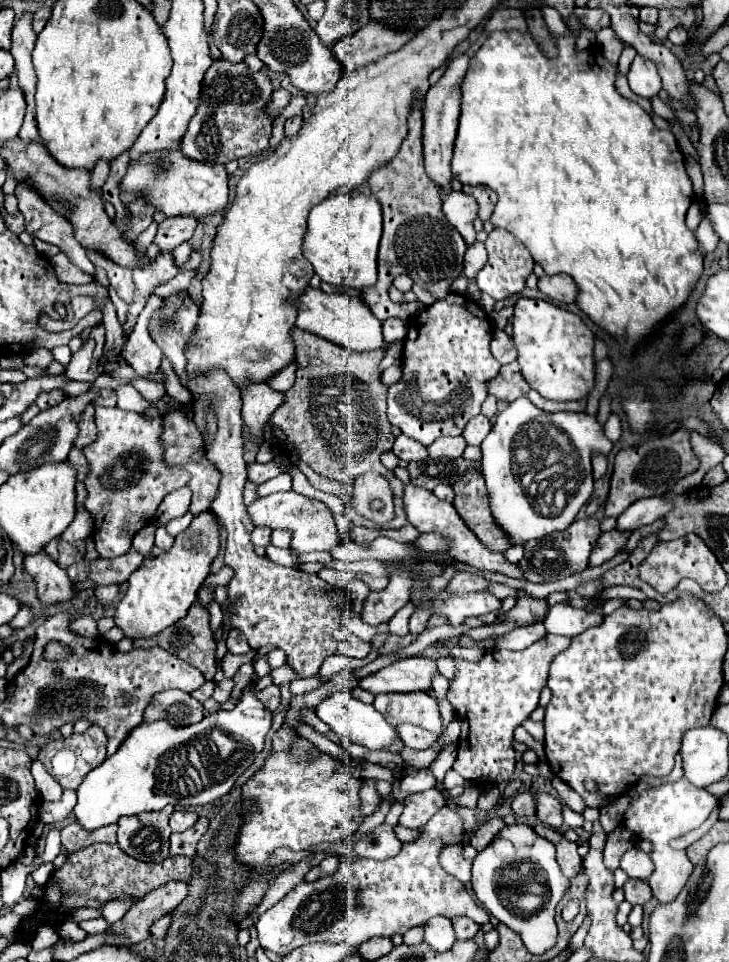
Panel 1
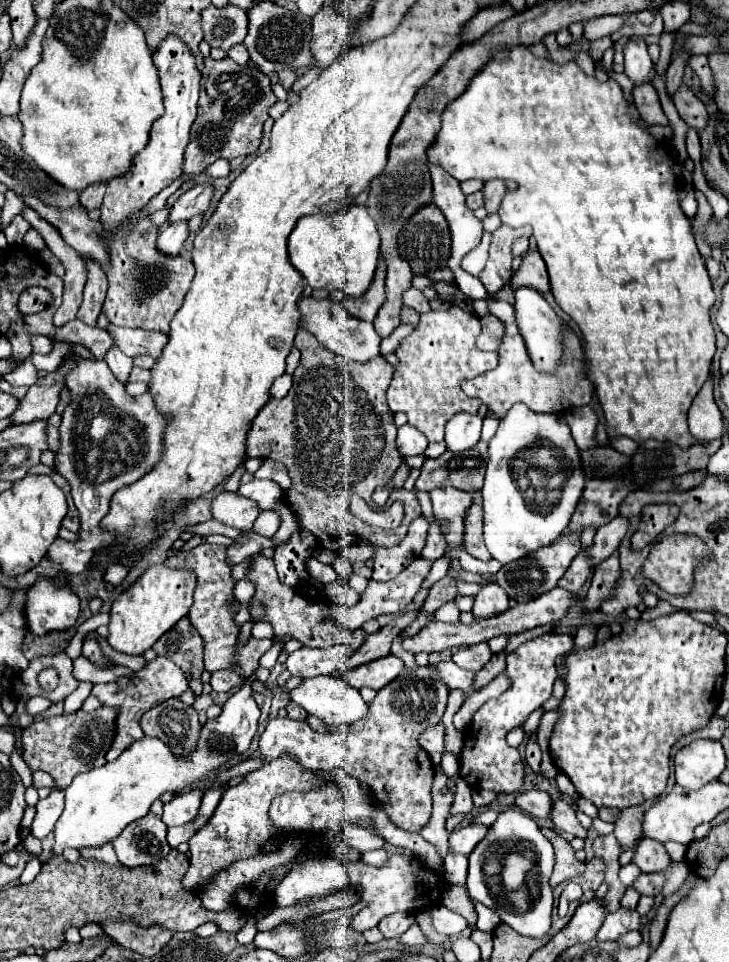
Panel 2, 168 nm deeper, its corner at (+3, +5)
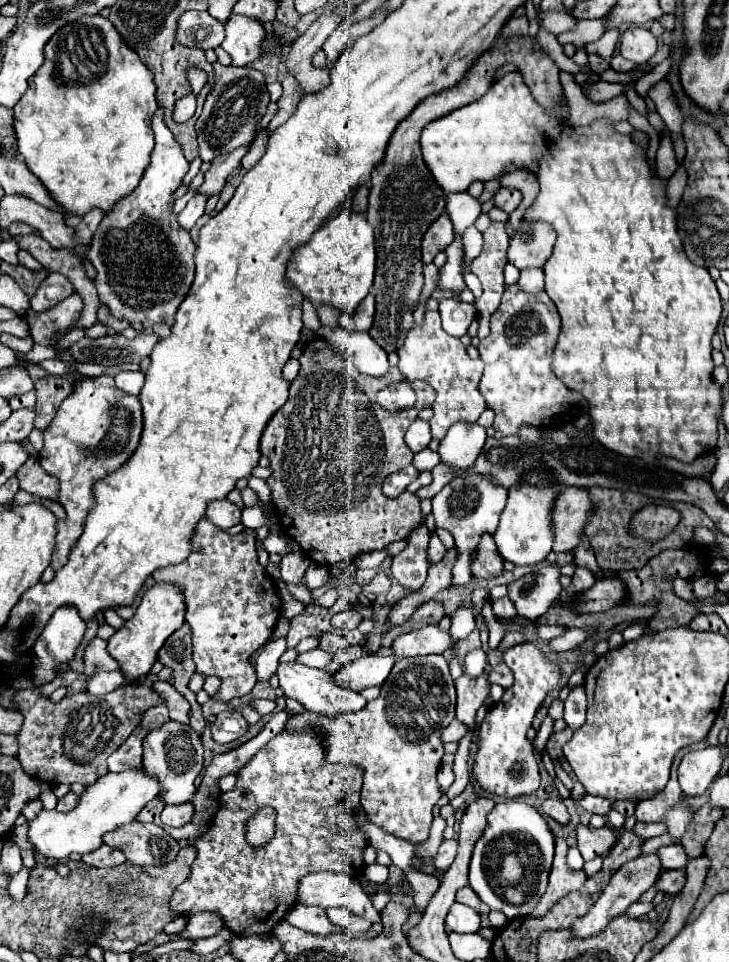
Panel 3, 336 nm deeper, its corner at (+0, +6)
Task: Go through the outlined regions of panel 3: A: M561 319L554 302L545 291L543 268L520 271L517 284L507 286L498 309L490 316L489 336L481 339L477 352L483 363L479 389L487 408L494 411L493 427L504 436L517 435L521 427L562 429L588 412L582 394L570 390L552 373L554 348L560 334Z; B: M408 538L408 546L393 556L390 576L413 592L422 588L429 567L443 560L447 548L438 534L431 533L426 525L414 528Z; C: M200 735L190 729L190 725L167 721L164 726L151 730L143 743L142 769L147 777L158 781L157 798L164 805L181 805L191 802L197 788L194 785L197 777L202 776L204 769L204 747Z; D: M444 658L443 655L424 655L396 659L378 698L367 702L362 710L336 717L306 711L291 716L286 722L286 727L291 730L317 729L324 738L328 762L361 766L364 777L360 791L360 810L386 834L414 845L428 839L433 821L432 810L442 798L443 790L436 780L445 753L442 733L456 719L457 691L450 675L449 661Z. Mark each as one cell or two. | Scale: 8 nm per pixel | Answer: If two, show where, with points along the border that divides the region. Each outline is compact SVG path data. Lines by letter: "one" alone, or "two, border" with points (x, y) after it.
A: two, border (517, 284), (529, 292), (544, 289)
B: two, border (431, 533), (427, 548), (428, 560), (431, 563)
C: one
D: one

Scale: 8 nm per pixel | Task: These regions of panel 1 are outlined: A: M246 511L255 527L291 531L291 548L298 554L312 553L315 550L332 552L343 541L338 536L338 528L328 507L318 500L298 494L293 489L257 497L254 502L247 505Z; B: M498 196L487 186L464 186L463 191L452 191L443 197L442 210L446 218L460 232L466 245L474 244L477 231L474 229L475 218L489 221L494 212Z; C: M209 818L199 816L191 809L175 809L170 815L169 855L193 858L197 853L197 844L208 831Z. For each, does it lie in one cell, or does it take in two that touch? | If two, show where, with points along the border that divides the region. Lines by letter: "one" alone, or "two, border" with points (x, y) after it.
A: one
B: two, border (463, 192), (469, 193), (475, 199), (478, 206), (478, 216)
C: two, border (199, 816), (191, 827), (181, 832), (171, 833)

